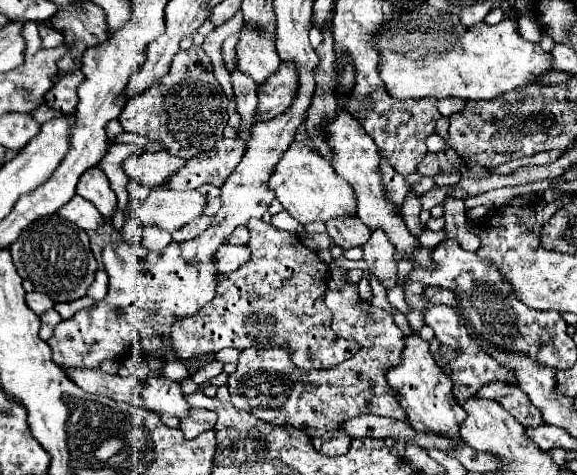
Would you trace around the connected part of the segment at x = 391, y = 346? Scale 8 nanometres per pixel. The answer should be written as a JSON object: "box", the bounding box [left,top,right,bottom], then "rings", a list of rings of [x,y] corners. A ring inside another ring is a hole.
{"box":[228,270,406,437],"rings":[[[350,270],[347,273],[346,285],[341,290],[328,290],[324,297],[324,303],[332,311],[332,327],[338,337],[342,339],[352,339],[358,341],[360,351],[350,357],[348,361],[342,361],[340,365],[332,369],[318,369],[318,371],[304,371],[304,369],[294,369],[290,361],[290,349],[286,345],[274,347],[274,349],[244,349],[238,359],[238,369],[228,377],[228,389],[230,397],[236,409],[246,409],[254,417],[268,421],[272,425],[292,425],[296,429],[302,429],[306,435],[316,437],[324,435],[330,429],[338,429],[342,421],[348,421],[352,417],[364,415],[364,413],[374,413],[382,417],[392,417],[392,419],[406,419],[406,411],[398,405],[396,393],[390,391],[390,385],[386,381],[386,373],[392,367],[392,363],[400,361],[400,351],[402,351],[402,331],[396,327],[392,315],[384,309],[379,309],[364,302],[357,291],[358,282],[363,277],[362,270]]]}

